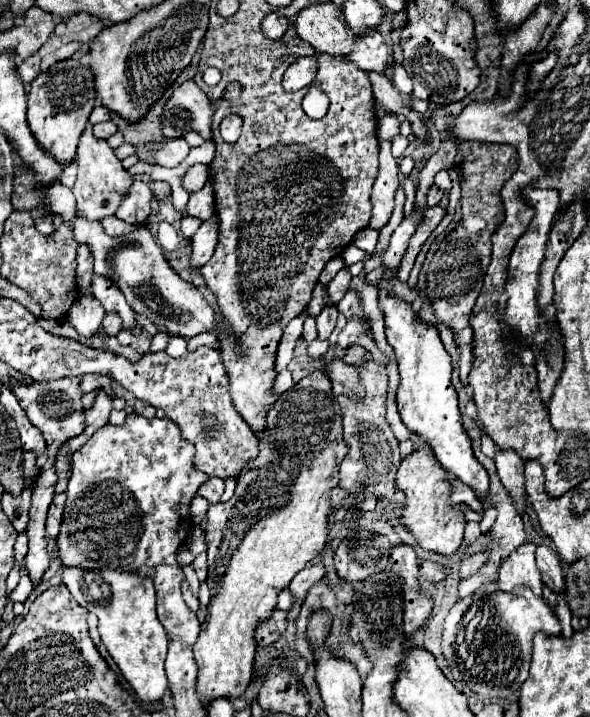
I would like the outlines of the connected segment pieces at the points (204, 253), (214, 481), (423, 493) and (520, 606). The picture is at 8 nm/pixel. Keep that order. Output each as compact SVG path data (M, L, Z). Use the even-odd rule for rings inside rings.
M212 216L192 236L192 258L190 258L192 270L202 266L212 256L214 246L216 246L216 234L218 234L218 230L214 230L214 228L218 228L218 224L216 224L216 218Z
M216 476L208 478L208 480L198 488L198 496L204 496L210 504L220 502L222 492L224 492L224 480L220 480L220 478L216 478Z
M418 450L402 460L396 472L396 488L406 494L402 524L416 538L418 546L442 556L452 556L462 544L466 520L458 506L452 506L448 502L450 484L446 482L446 476L446 470L440 464L436 464L436 458L430 450Z
M518 586L512 592L498 590L488 596L472 594L468 598L462 598L460 602L454 604L450 614L446 616L444 632L442 632L442 656L448 662L450 680L464 694L476 694L476 696L486 696L486 698L514 696L528 676L532 638L538 632L544 632L548 636L558 636L560 622L556 620L550 606L540 596L534 596L528 586Z

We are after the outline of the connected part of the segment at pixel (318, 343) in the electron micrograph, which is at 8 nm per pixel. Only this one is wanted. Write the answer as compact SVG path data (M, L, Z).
M314 338L314 340L308 344L308 354L310 354L314 360L324 358L324 354L326 354L326 352L328 352L328 340Z

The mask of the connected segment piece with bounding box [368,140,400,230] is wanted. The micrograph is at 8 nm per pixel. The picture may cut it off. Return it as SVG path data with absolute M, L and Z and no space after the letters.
M380 140L380 174L372 186L372 218L368 222L368 228L374 230L380 230L390 220L394 192L400 186L398 164L390 154L390 144L388 140Z

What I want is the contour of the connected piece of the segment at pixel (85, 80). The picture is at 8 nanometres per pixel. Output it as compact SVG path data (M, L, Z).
M86 68L84 74L40 74L32 84L30 84L30 92L28 92L28 126L34 134L34 138L38 140L38 144L52 156L56 158L60 164L68 164L74 156L76 156L76 146L78 146L78 138L84 132L84 126L88 122L88 116L94 108L96 102L96 88L94 88L94 74L90 74L90 70Z

